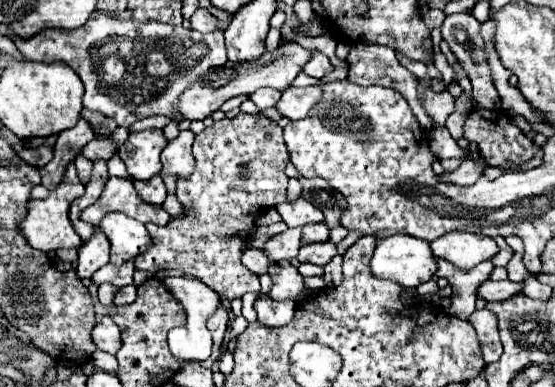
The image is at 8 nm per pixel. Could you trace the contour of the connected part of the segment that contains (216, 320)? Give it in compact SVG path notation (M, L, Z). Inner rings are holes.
M218 307L218 311L208 319L208 329L214 337L214 351L210 355L210 359L206 361L206 367L212 367L218 357L222 355L220 347L222 347L222 341L224 341L224 333L226 333L226 323L228 323L228 311L224 307Z

